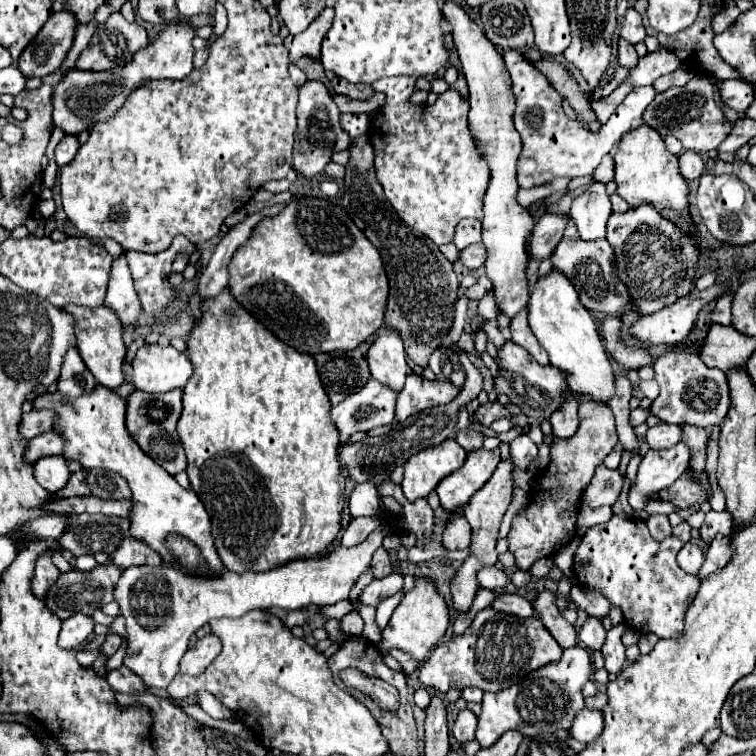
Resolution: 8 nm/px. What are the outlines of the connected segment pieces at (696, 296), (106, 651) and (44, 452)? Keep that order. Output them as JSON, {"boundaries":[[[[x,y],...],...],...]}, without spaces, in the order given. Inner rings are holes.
{"boundaries":[[[[713,284],[707,290],[691,290],[685,298],[679,298],[675,304],[649,314],[649,316],[641,316],[631,328],[631,336],[639,338],[641,342],[645,342],[647,346],[673,346],[683,342],[693,324],[695,318],[699,314],[699,310],[709,304],[711,300],[719,298],[721,294],[725,294],[719,284]]],[[[107,632],[107,638],[105,638],[103,646],[99,648],[99,652],[103,656],[113,656],[119,650],[119,646],[121,646],[121,636],[115,632]]],[[[45,432],[39,434],[37,438],[29,440],[27,450],[25,450],[25,462],[37,462],[43,456],[53,456],[53,454],[61,454],[63,448],[63,440],[55,434],[55,432]]]]}

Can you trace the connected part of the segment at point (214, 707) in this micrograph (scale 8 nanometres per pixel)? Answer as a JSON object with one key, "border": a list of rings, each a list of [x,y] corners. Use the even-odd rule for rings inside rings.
{"border":[[[197,692],[197,704],[211,716],[211,718],[227,718],[231,720],[231,712],[209,692]]]}

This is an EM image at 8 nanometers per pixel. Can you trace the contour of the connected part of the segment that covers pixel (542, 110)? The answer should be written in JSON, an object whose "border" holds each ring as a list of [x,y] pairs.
{"border":[[[507,50],[503,54],[505,66],[513,80],[513,96],[517,100],[515,108],[515,128],[521,134],[523,150],[521,158],[517,160],[517,182],[521,188],[535,188],[553,182],[559,176],[565,176],[569,180],[577,176],[589,176],[599,166],[601,158],[607,152],[613,152],[617,142],[621,140],[623,132],[629,132],[633,128],[633,120],[641,118],[649,102],[655,98],[653,86],[643,86],[627,94],[627,98],[617,106],[609,122],[593,134],[591,130],[585,130],[581,122],[569,120],[563,112],[561,96],[549,86],[549,80],[529,62],[525,56],[517,50]]]}

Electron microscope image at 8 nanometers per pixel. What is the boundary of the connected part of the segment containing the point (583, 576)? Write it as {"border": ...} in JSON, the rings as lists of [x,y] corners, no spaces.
{"border":[[[613,516],[607,524],[595,524],[591,526],[577,552],[575,552],[575,562],[573,562],[573,572],[577,576],[577,582],[589,590],[601,592],[613,606],[617,606],[623,612],[623,618],[627,626],[635,628],[641,634],[657,634],[659,638],[679,638],[681,630],[685,626],[685,610],[689,608],[689,602],[693,602],[701,580],[697,576],[691,576],[683,572],[677,566],[677,552],[685,546],[677,536],[671,536],[663,542],[657,542],[651,534],[649,528],[643,520],[637,518],[621,518]]]}

